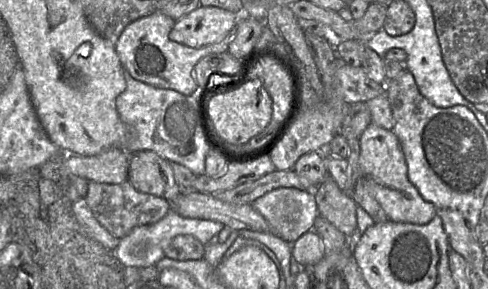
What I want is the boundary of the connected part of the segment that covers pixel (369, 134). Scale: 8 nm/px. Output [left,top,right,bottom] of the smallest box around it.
[359,122,436,225]

